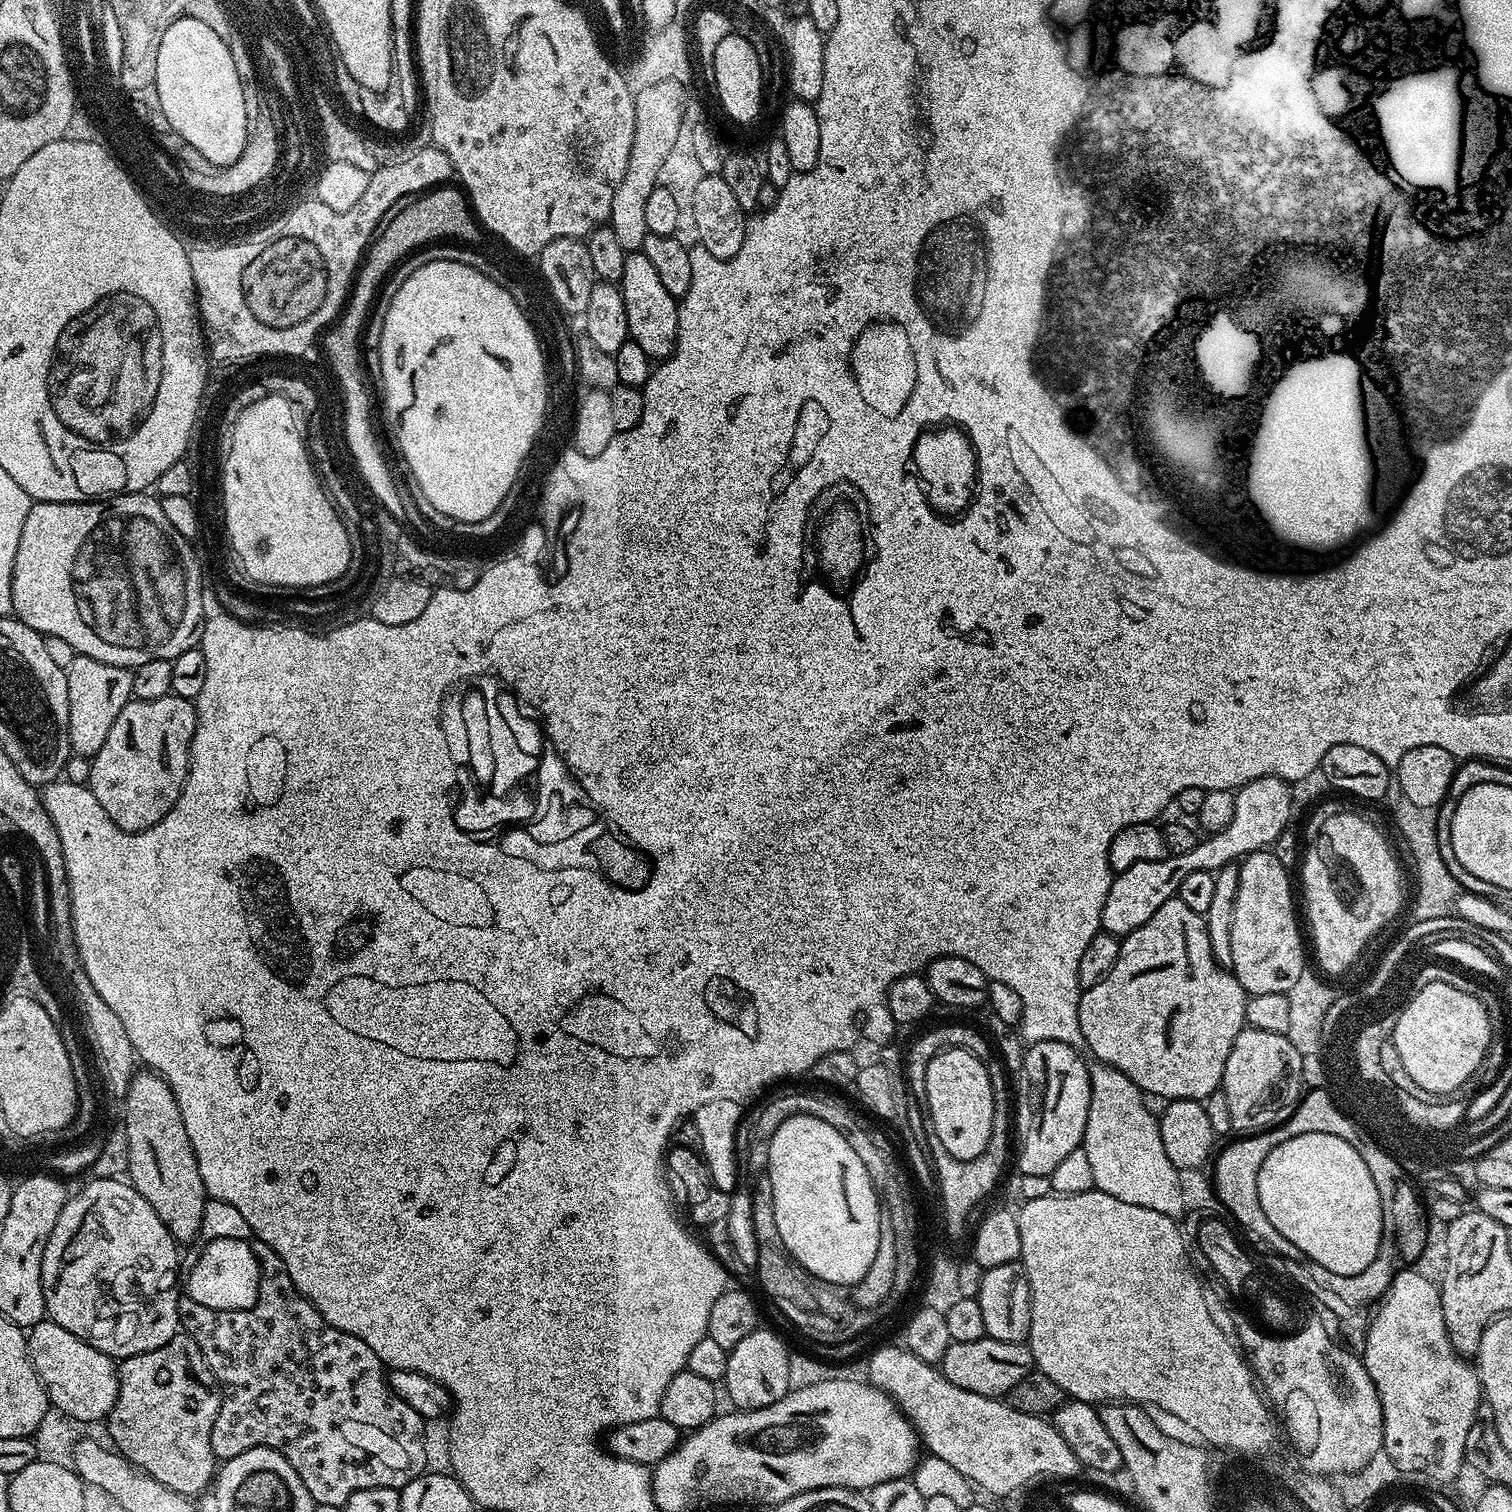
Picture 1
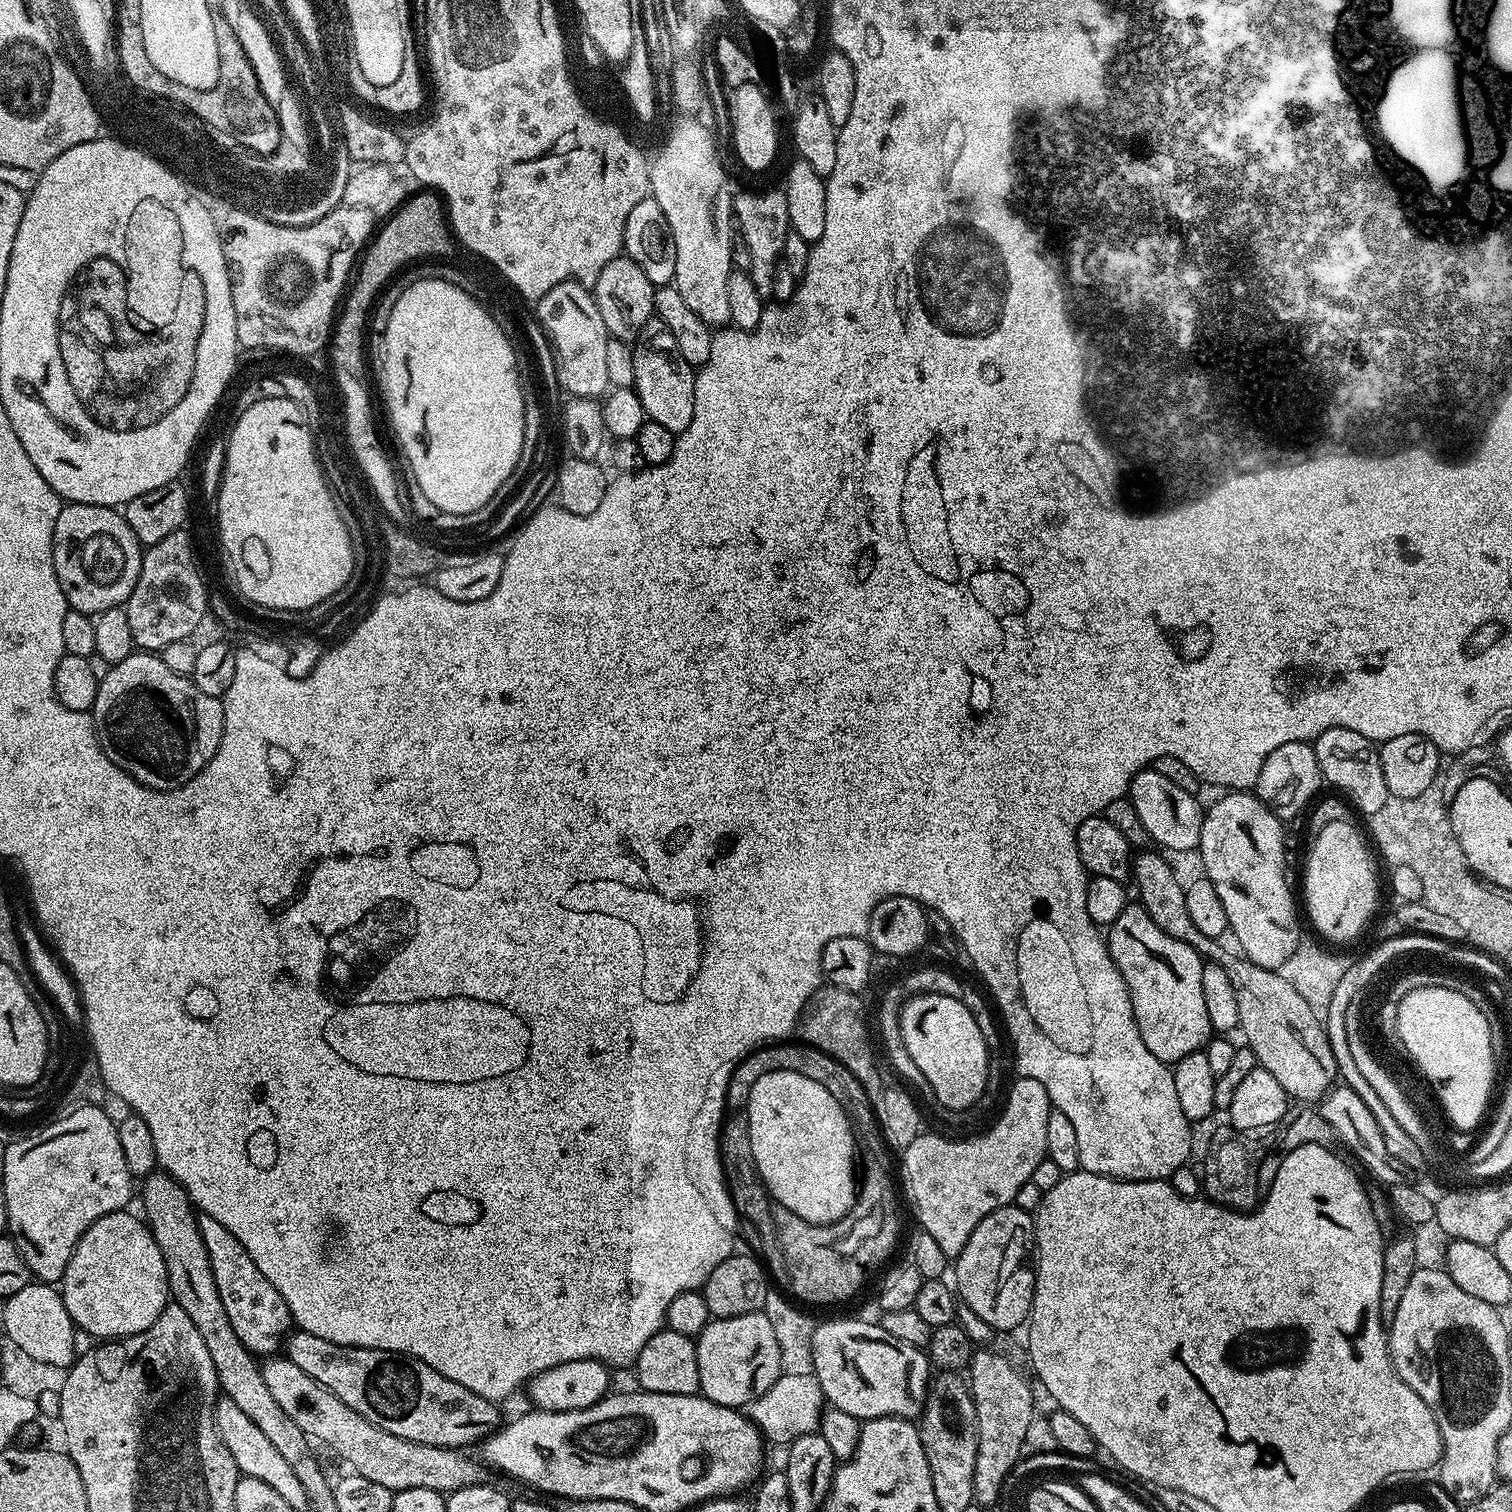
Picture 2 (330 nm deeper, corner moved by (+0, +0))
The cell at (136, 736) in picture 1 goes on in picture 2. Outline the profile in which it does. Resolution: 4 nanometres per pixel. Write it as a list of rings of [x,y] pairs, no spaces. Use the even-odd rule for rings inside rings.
[[[143,650],[132,651],[126,658],[122,658],[122,662],[111,665],[107,671],[108,673],[105,676],[103,673],[99,677],[98,694],[94,698],[90,709],[90,715],[96,727],[96,737],[100,743],[100,751],[106,754],[106,758],[110,758],[110,762],[114,762],[114,766],[118,766],[123,772],[130,774],[130,778],[134,778],[142,786],[153,788],[154,790],[174,790],[175,788],[186,786],[186,782],[190,782],[195,778],[208,765],[210,758],[218,750],[220,739],[222,738],[222,730],[224,729],[223,699],[210,694],[202,694],[202,690],[198,690],[198,686],[191,678],[174,674],[174,670],[168,669],[166,662],[162,662],[160,655]]]

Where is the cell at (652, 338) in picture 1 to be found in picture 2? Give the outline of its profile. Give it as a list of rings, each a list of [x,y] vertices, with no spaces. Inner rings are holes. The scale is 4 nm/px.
[[[655,318],[648,320],[634,341],[632,353],[634,354],[634,387],[644,407],[645,417],[658,422],[658,426],[666,426],[666,430],[671,432],[677,434],[684,432],[686,426],[690,426],[690,418],[694,418],[696,372],[688,365],[686,358],[682,358],[678,345],[674,343],[674,334],[670,334],[666,322]]]

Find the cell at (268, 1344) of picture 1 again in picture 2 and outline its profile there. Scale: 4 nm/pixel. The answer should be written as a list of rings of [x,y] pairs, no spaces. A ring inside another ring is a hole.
[[[201,1215],[199,1221],[202,1242],[206,1242],[206,1254],[210,1254],[210,1270],[218,1286],[218,1298],[222,1298],[222,1306],[226,1306],[226,1318],[230,1326],[234,1326],[234,1334],[238,1334],[240,1341],[253,1354],[279,1353],[282,1341],[294,1324],[282,1294],[270,1286],[270,1278],[266,1278],[266,1274],[254,1266],[254,1258],[246,1254],[242,1242],[238,1242],[238,1238],[234,1238],[234,1234],[230,1234],[222,1222],[205,1215]]]

